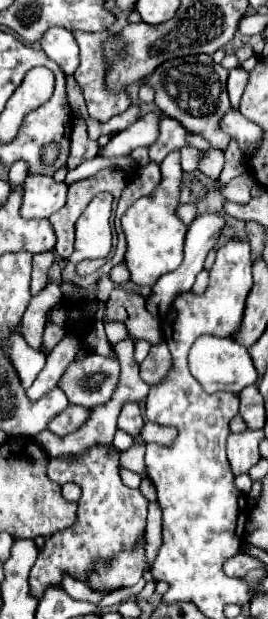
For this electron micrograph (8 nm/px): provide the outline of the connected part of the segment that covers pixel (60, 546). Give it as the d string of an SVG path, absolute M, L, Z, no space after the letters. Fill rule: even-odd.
M91 446L85 454L73 454L69 458L51 458L49 460L49 478L53 482L73 482L81 486L81 498L77 502L77 518L73 526L45 536L43 548L39 548L39 556L29 574L29 588L33 598L41 600L45 594L45 586L61 586L65 576L71 576L79 582L87 582L89 566L97 558L113 558L121 550L133 550L133 542L141 538L145 532L145 516L147 516L147 500L139 490L131 490L123 486L121 476L117 472L119 450L109 446Z

